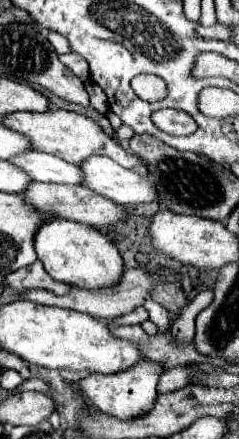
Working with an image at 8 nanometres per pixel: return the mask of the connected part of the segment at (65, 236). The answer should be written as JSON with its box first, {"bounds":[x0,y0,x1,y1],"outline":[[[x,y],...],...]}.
{"bounds":[34,217,122,291],"outline":[[[54,217],[44,221],[40,225],[40,231],[36,231],[34,247],[48,275],[62,283],[98,291],[102,287],[110,287],[122,275],[122,257],[116,245],[108,237],[104,237],[102,231],[70,219]]]}

